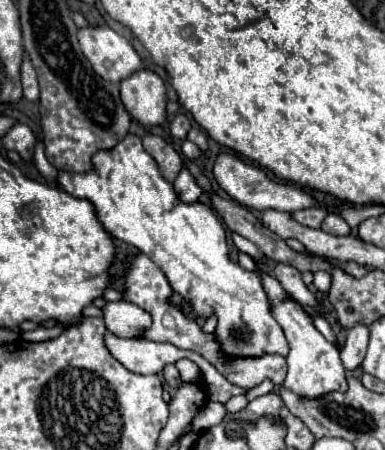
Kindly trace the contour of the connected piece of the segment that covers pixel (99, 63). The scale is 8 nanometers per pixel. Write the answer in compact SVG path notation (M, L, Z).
M109 26L79 30L79 44L93 70L107 82L123 82L143 68L135 48Z

